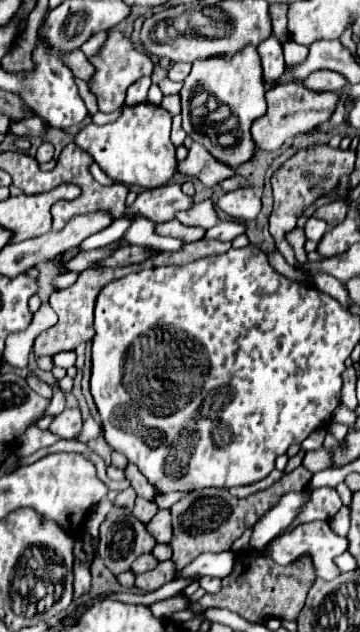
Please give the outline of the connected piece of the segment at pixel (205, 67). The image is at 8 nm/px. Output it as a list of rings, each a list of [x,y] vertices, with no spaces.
[[[247,46],[229,62],[223,58],[207,58],[193,62],[191,74],[181,90],[183,130],[195,142],[203,144],[211,156],[229,168],[239,168],[249,162],[257,146],[251,138],[251,124],[265,114],[265,86],[261,76],[261,62],[257,48]]]

